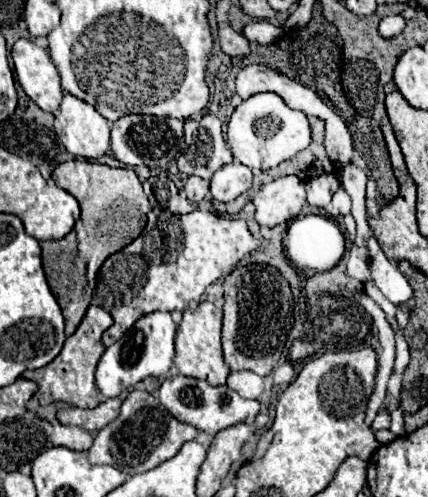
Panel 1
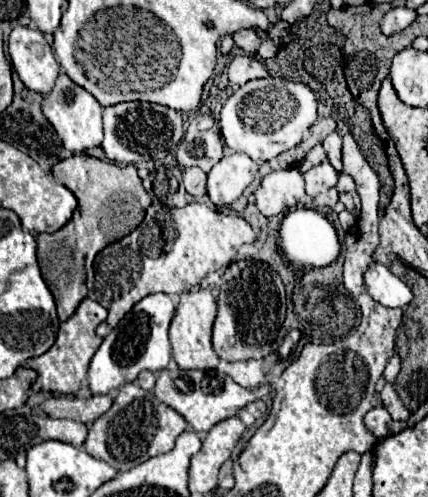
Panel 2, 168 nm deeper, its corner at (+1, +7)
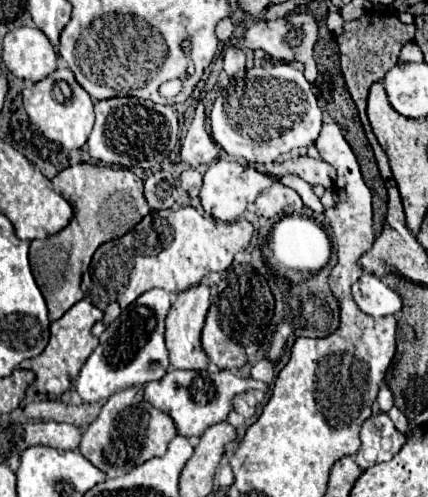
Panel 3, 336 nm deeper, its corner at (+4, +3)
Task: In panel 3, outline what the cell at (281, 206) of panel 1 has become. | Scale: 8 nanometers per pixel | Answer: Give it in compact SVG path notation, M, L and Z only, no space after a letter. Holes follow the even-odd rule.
M280 182L272 184L256 198L256 214L262 218L280 218L302 210L300 196L292 190L282 186Z

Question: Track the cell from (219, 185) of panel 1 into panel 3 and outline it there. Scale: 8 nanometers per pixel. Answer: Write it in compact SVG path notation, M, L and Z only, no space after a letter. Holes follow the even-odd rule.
M218 160L218 162L212 162L204 174L200 202L202 202L204 212L210 214L212 218L222 220L222 222L234 222L258 198L258 194L270 188L274 182L276 182L274 178L258 172L252 166L242 166L236 160Z

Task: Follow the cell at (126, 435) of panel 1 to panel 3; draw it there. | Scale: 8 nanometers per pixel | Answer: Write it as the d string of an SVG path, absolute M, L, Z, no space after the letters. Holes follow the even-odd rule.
M134 386L112 394L104 402L100 416L86 428L82 436L80 454L88 458L96 468L100 468L108 478L116 478L154 456L162 456L168 448L168 442L176 434L178 432L172 418L146 402L142 388Z

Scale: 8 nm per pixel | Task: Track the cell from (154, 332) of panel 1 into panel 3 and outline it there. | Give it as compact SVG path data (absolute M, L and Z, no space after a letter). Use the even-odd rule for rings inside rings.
M154 288L138 296L100 336L98 348L84 362L74 390L84 402L104 402L118 390L144 386L168 372L168 350L164 346L164 318L170 310L170 294Z

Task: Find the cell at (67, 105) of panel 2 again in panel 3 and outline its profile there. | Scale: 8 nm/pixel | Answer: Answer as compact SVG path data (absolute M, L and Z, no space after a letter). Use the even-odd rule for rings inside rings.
M58 66L52 74L48 74L44 80L26 86L22 90L24 110L30 116L30 122L38 126L38 130L52 142L62 144L66 150L82 148L92 132L94 126L94 104L88 92L80 88L76 78L66 66Z

